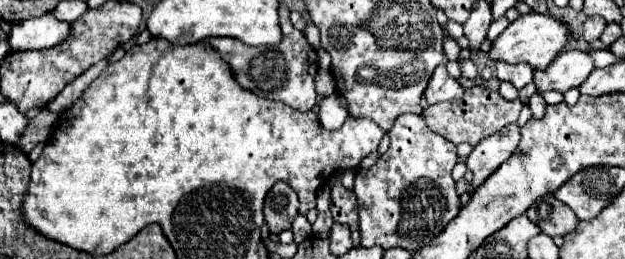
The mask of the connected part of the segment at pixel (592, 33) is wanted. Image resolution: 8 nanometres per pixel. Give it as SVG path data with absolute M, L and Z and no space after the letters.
M588 17L586 23L584 23L584 33L582 33L582 37L584 37L588 43L592 43L592 41L600 39L600 35L602 35L604 29L606 29L606 21L602 21L602 17Z

